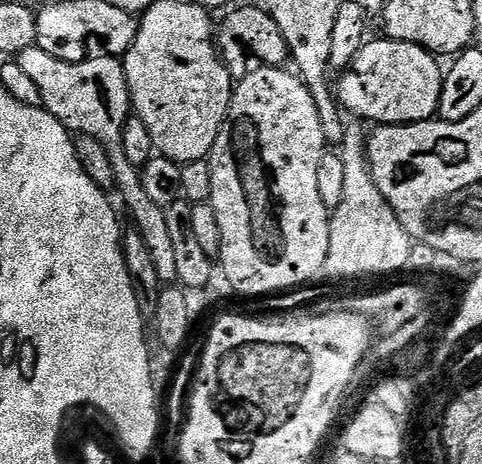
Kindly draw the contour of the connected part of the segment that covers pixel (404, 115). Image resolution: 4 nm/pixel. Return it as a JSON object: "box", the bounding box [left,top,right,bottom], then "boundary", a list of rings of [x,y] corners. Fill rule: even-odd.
{"box":[338,39,445,126],"boundary":[[[383,39],[384,41],[372,41],[369,40],[367,44],[365,44],[361,54],[356,58],[356,64],[352,66],[351,69],[347,70],[343,74],[344,77],[340,81],[340,89],[338,87],[338,101],[341,106],[345,110],[348,109],[353,113],[356,117],[365,117],[368,121],[376,121],[377,126],[381,125],[413,125],[414,123],[418,123],[419,121],[431,121],[433,118],[439,114],[439,101],[440,96],[443,91],[443,83],[445,79],[445,70],[442,68],[440,70],[440,65],[438,62],[437,54],[431,53],[429,49],[423,49],[420,45],[415,45],[414,43],[410,43],[409,41],[393,41],[391,39]]]}

